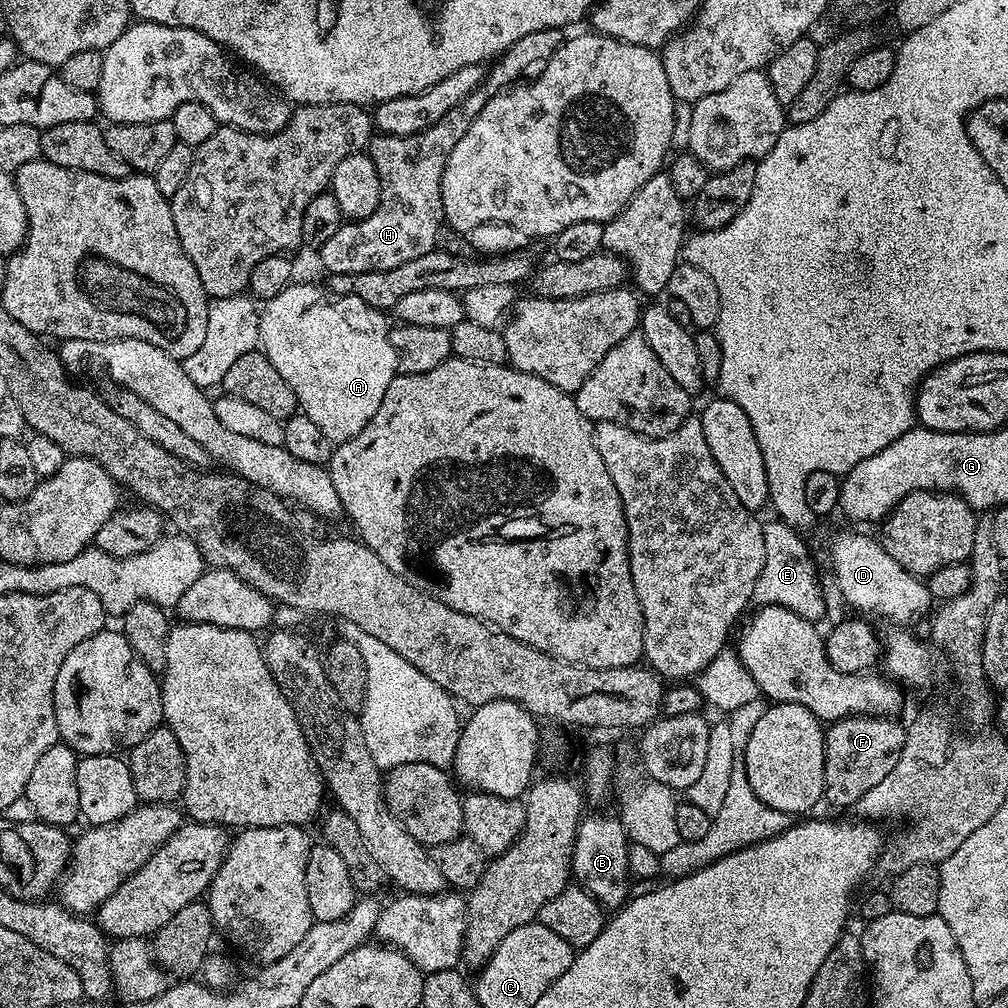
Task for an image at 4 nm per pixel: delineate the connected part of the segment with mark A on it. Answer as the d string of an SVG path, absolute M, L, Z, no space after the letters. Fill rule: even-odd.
M299 282L289 284L286 290L282 290L282 294L278 294L273 300L267 301L263 305L260 314L259 347L262 349L264 357L270 362L270 366L274 366L274 370L278 370L278 374L282 374L282 378L286 378L286 386L290 386L290 390L294 390L299 411L308 416L310 422L315 422L322 430L322 434L326 434L326 438L332 440L333 445L354 438L354 434L358 434L358 430L362 430L362 426L366 426L366 422L370 422L370 418L374 418L374 413L386 395L386 389L390 386L392 379L398 375L394 346L390 346L388 337L390 323L388 324L388 320L384 316L387 315L381 309L366 306L366 302L362 302L362 298L335 296L334 293L328 291L327 287L320 285L319 288L316 284L299 284Z

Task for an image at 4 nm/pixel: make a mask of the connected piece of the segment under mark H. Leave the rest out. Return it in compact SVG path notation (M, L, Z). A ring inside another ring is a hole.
M523 36L511 44L507 52L491 65L493 68L487 69L484 81L470 95L462 98L454 110L442 114L434 126L418 134L405 136L373 135L366 151L374 166L378 166L378 178L382 182L382 198L378 198L378 210L374 210L374 214L365 220L341 224L338 234L334 234L330 242L318 249L320 264L325 268L325 273L337 276L394 270L394 266L414 262L414 258L422 258L422 254L436 248L436 235L445 223L442 174L446 170L450 150L454 150L462 134L470 130L474 118L478 118L488 99L505 91L509 85L523 77L520 75L524 68L532 64L532 43L533 37Z

